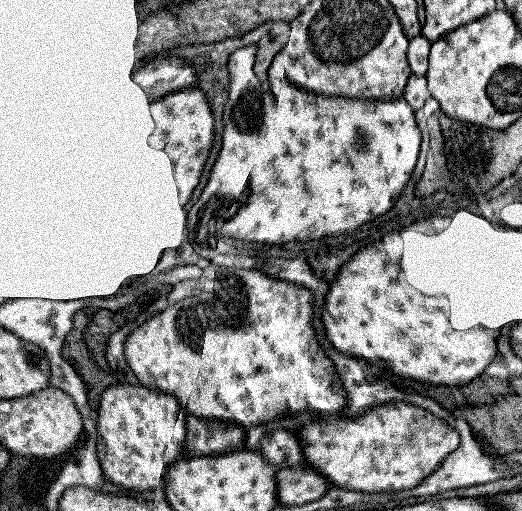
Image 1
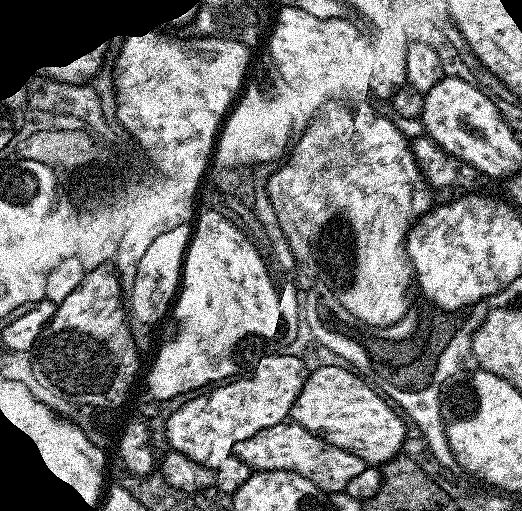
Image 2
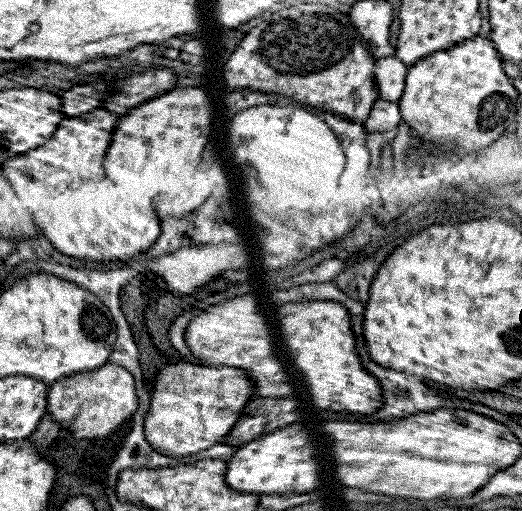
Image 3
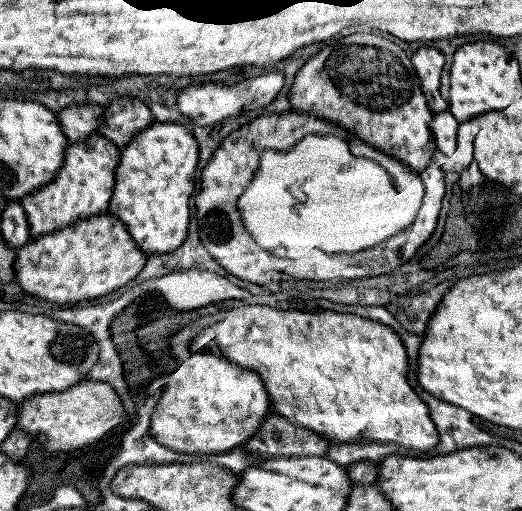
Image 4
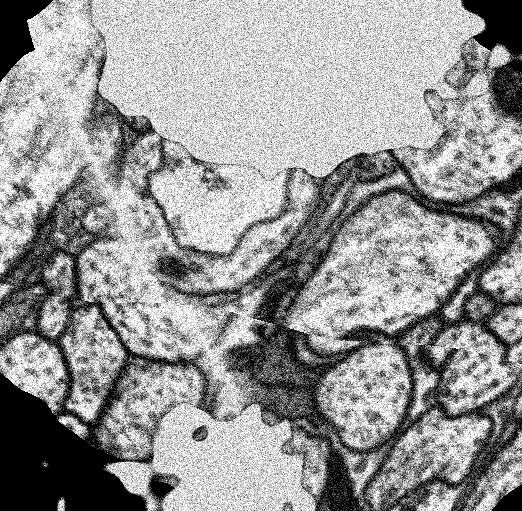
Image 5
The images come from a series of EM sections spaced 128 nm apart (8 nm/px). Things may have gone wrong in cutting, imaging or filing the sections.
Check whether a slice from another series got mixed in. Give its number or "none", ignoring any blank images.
none

